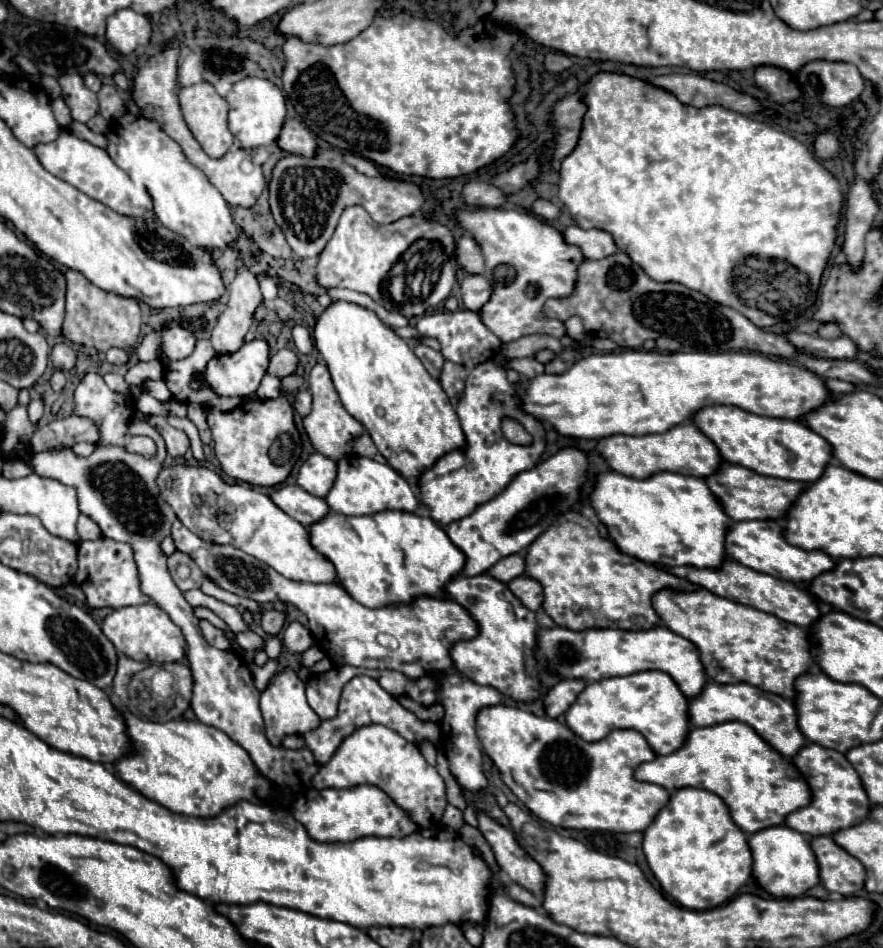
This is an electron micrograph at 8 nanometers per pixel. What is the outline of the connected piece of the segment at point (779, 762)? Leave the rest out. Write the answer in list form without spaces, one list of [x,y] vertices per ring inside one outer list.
[[[744,722],[692,728],[680,750],[644,762],[636,768],[636,778],[664,786],[670,792],[686,786],[710,790],[728,804],[732,820],[748,834],[784,824],[790,812],[812,802],[808,780],[796,772],[794,762],[780,756],[752,726]]]

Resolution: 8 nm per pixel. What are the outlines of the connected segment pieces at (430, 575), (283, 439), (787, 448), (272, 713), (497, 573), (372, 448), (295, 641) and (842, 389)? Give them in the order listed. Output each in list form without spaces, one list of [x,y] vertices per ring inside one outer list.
[[[386,510],[372,516],[344,516],[330,512],[324,520],[310,526],[310,540],[314,548],[336,566],[340,586],[368,608],[384,608],[384,604],[408,604],[408,600],[416,600],[416,596],[446,598],[444,584],[456,578],[464,568],[464,552],[460,552],[460,548],[448,540],[444,528],[440,528],[430,516],[410,512]]]
[[[298,362],[296,372],[282,378],[280,382],[282,392],[278,398],[244,402],[232,412],[216,412],[216,410],[208,412],[208,428],[214,438],[216,458],[226,476],[264,488],[278,486],[290,476],[296,460],[300,458],[302,440],[294,424],[292,404],[286,396],[302,388],[304,382],[302,374],[304,374],[304,364]]]
[[[708,406],[694,414],[694,424],[716,442],[722,458],[764,476],[816,482],[832,458],[832,446],[806,424],[796,420],[768,418],[736,406]]]
[[[284,668],[282,672],[278,672],[270,684],[266,686],[266,690],[260,696],[260,710],[266,722],[266,736],[272,744],[280,746],[282,738],[288,734],[306,734],[314,728],[320,726],[320,718],[316,716],[316,712],[308,706],[306,702],[306,692],[304,692],[304,682],[296,676],[296,672],[292,668]]]
[[[512,554],[512,556],[506,556],[504,560],[500,560],[498,564],[494,564],[488,574],[498,578],[500,582],[510,582],[512,578],[516,576],[522,576],[524,574],[524,556],[522,554]]]
[[[364,432],[364,434],[354,442],[354,454],[358,454],[358,456],[368,456],[368,458],[380,462],[380,464],[386,462],[384,456],[378,452],[378,448],[376,448],[376,444],[372,442],[372,438],[370,438],[368,432]]]
[[[290,622],[288,628],[284,630],[282,642],[286,644],[286,648],[294,654],[302,654],[304,650],[308,650],[314,644],[314,638],[310,634],[310,630],[306,626],[302,626],[300,622]]]
[[[828,380],[826,382],[828,384],[828,388],[832,390],[832,392],[836,392],[836,394],[848,394],[848,392],[856,392],[856,390],[860,390],[856,384],[850,384],[850,382],[844,382],[844,380]]]

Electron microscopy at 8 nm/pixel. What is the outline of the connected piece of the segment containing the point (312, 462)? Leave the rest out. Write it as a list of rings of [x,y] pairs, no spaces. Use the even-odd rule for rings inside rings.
[[[314,452],[298,472],[298,484],[318,496],[324,498],[336,480],[336,462],[324,454]]]

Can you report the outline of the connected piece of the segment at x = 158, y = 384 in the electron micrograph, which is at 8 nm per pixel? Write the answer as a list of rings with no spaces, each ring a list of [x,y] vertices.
[[[144,380],[144,390],[154,396],[156,400],[170,400],[172,392],[168,392],[168,386],[164,380]]]

